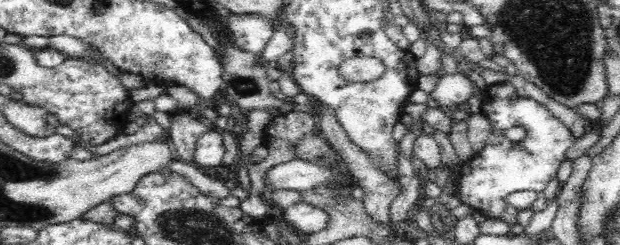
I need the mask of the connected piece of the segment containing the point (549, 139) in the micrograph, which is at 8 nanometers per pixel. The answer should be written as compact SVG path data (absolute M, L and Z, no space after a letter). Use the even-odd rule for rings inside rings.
M510 83L485 85L480 98L481 113L488 117L492 135L488 143L463 165L458 177L455 195L461 203L473 207L473 211L484 213L490 219L502 219L509 226L516 225L518 209L507 202L507 197L516 191L541 192L556 176L565 151L574 143L574 135L568 127L552 115L538 101L530 97L517 96ZM524 127L526 135L518 143L504 136L504 129Z

